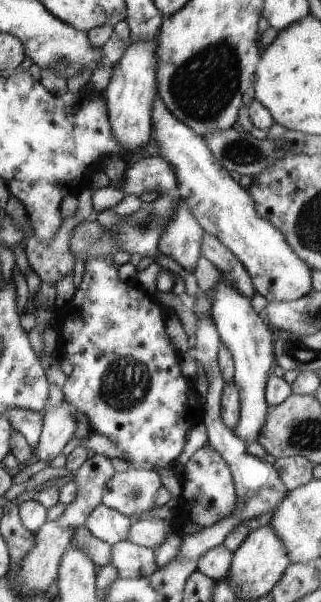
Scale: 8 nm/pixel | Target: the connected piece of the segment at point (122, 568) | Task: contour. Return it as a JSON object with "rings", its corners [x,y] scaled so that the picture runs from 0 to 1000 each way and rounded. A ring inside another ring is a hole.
{"rings":[[[396,897],[349,907],[346,937],[377,960],[430,962],[477,953],[492,945],[486,920],[474,910],[442,909]]]}

